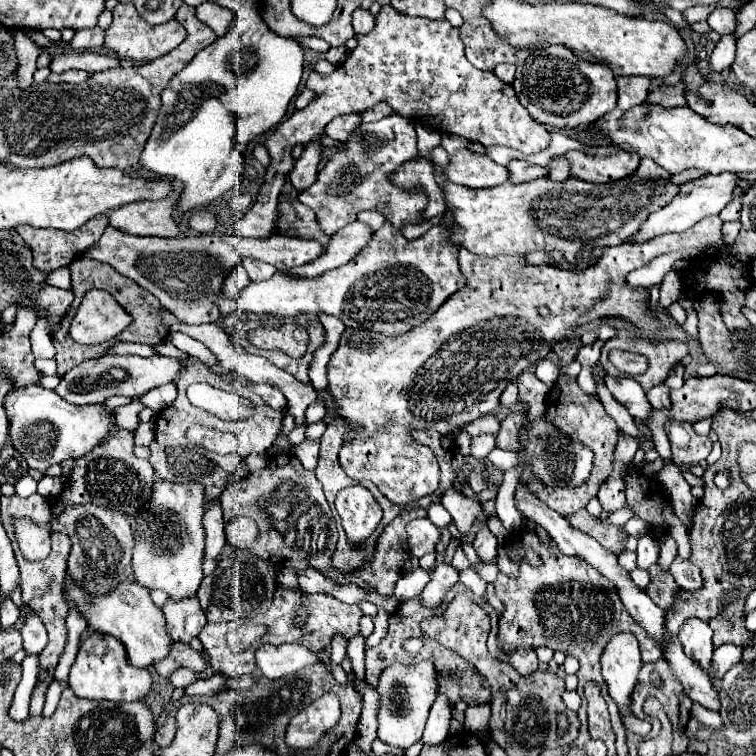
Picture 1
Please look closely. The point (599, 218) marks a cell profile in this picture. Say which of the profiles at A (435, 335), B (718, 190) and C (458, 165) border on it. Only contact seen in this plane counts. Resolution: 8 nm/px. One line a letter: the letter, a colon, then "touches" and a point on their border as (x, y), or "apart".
A: touches (488, 256)
B: touches (655, 211)
C: touches (476, 187)

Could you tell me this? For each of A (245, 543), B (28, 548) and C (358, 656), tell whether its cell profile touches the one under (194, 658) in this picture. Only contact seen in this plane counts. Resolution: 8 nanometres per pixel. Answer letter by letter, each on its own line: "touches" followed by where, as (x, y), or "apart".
A: apart
B: apart
C: apart

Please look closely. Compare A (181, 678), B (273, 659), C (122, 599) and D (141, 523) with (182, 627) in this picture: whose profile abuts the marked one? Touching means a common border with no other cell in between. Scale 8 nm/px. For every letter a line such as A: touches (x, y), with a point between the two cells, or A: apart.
A: apart
B: apart
C: touches (165, 626)
D: touches (182, 599)

